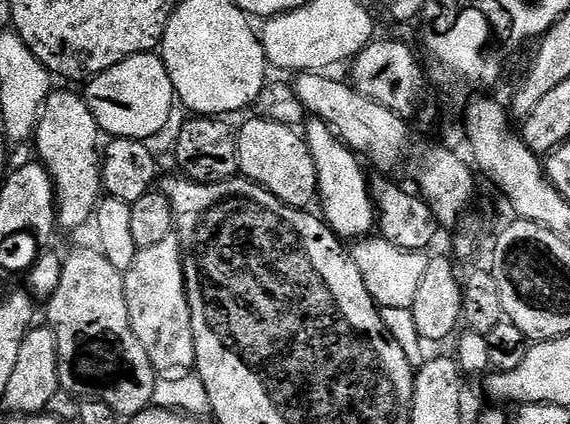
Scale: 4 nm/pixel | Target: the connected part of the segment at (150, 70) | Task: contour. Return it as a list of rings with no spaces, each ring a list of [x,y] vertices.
[[[145,54],[143,56],[131,56],[118,66],[110,66],[110,70],[100,72],[87,81],[88,88],[82,92],[85,103],[88,104],[90,112],[96,119],[101,133],[112,138],[130,138],[131,140],[151,141],[151,136],[156,136],[168,124],[172,116],[172,107],[177,107],[176,91],[170,82],[170,74],[166,70],[163,59],[156,54]]]

